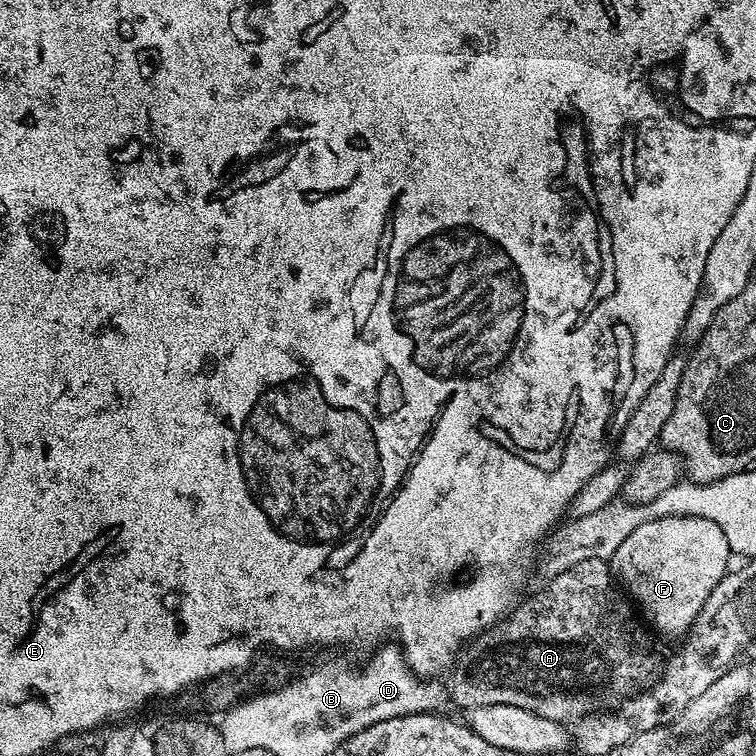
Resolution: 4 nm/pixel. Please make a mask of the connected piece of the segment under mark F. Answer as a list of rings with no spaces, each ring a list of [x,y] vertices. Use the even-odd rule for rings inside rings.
[[[667,516],[647,520],[636,527],[615,550],[609,560],[609,568],[646,620],[648,618],[662,632],[684,634],[690,629],[708,594],[728,572],[731,558],[729,543],[716,522],[697,516]]]

